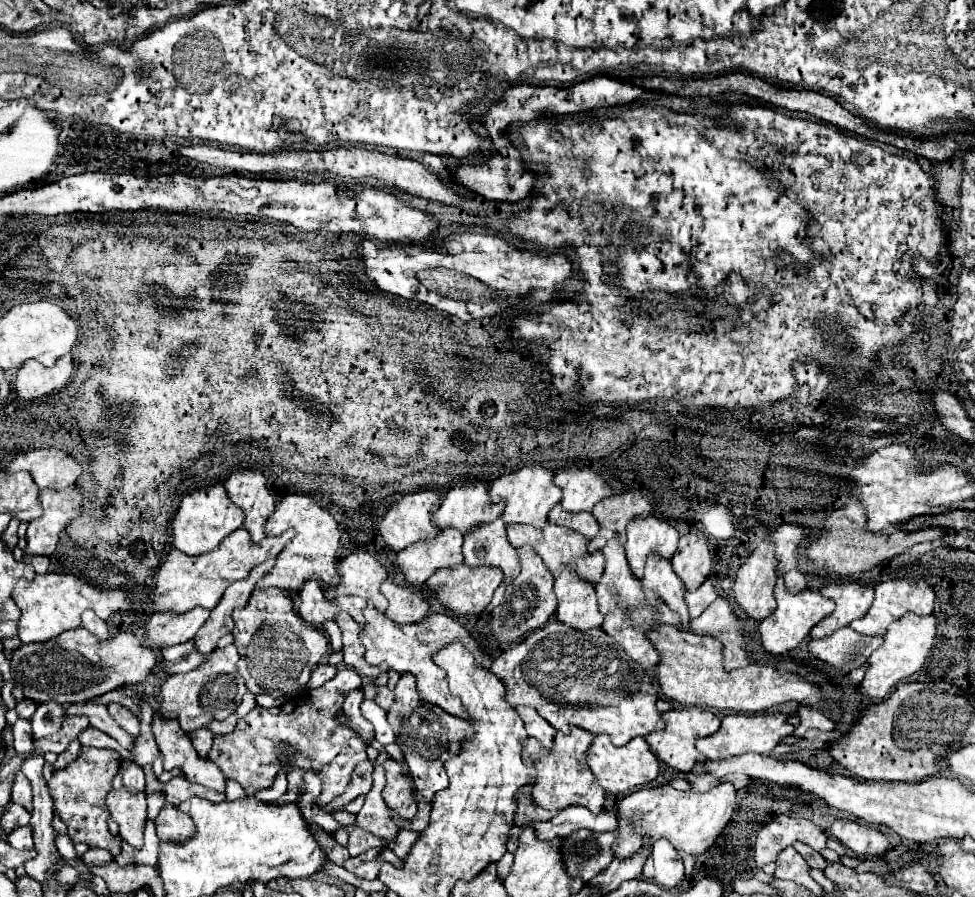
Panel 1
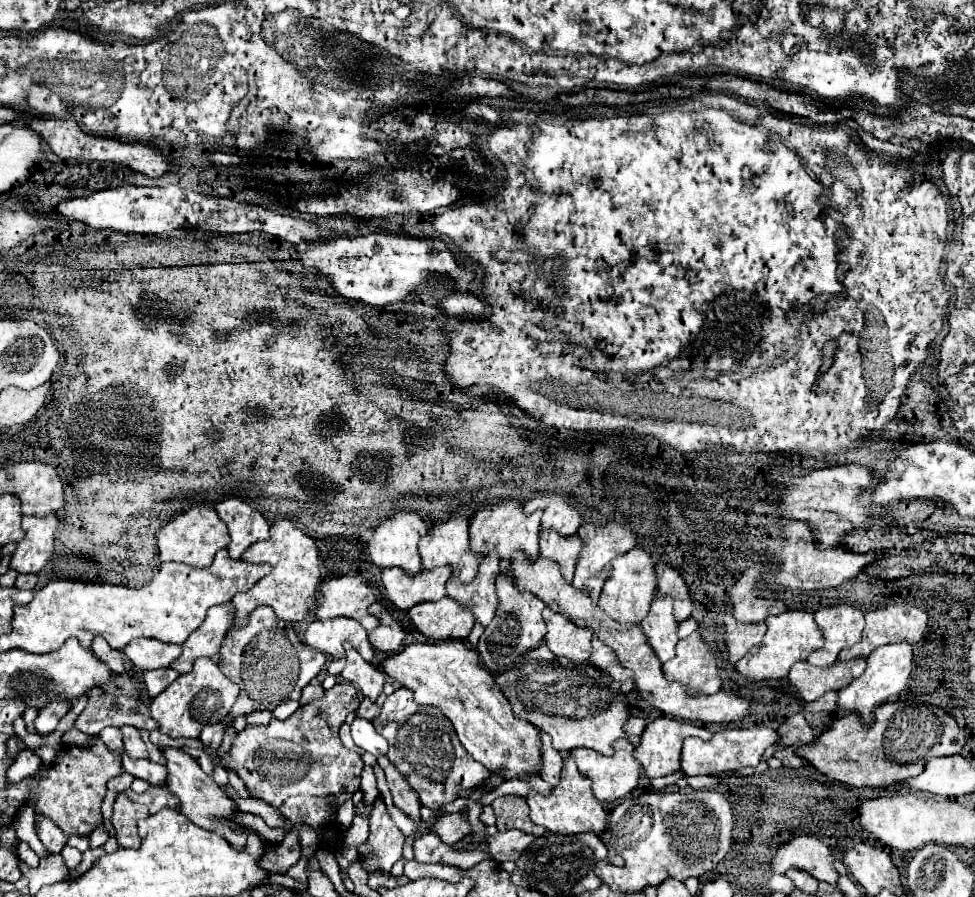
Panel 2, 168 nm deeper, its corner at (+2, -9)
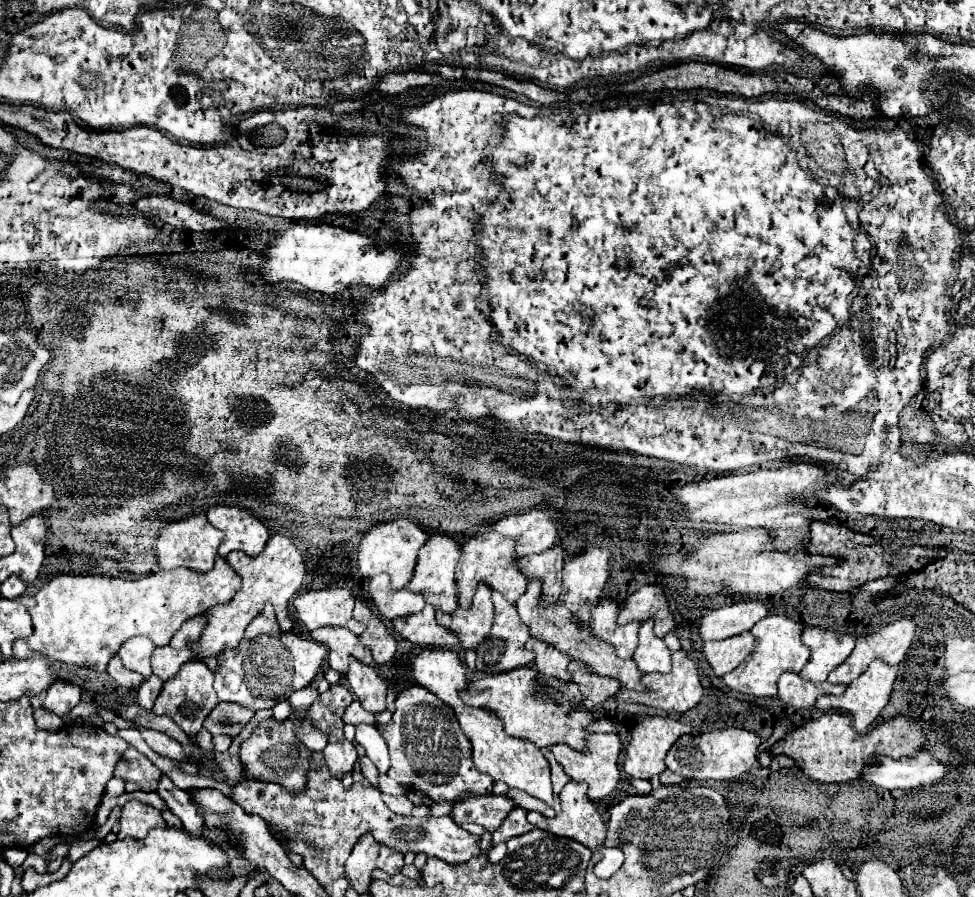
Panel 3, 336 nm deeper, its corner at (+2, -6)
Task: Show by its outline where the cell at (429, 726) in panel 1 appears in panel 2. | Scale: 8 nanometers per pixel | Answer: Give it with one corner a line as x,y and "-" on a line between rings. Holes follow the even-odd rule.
402,687
396,689
384,703
380,715
372,721
376,731
390,743
388,759
402,773
408,785
420,795
420,801
428,809
438,809
458,797
462,789
480,785
490,771
468,755
458,741
452,723
440,709
418,705
412,691

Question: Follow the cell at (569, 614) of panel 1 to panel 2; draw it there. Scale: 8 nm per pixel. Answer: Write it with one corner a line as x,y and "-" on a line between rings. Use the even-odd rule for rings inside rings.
548,607
544,609
544,623
546,623
546,637
544,643
548,649
554,653
556,659
566,659
580,667
582,663
588,661
590,657
590,641
592,641
592,631
584,627
572,625
564,615
558,615
550,611

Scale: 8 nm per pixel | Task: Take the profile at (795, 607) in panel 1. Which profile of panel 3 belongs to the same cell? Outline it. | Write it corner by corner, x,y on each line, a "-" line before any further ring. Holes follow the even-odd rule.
770,614
758,620
752,628
752,632
756,634
756,648
752,650
748,660
744,660
736,670
722,676
726,686
742,694
752,694
752,696
762,696
762,698
776,696
776,690
778,690
776,684
778,684
780,674
786,670
800,672
810,658
810,648
800,638
802,630
804,630
804,622
796,622
788,616

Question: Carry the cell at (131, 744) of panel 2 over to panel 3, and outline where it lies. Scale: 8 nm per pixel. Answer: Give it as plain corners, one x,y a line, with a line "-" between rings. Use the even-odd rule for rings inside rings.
130,746
124,752
124,756
120,758
120,762
116,764
114,776
140,784
144,792
154,792
162,772
142,752
138,752
134,746

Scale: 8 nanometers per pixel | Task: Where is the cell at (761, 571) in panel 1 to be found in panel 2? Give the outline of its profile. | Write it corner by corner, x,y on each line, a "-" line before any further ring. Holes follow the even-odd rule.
728,611
724,613
724,643
728,649
728,663
738,663
752,647
760,645
766,625
764,623
738,623

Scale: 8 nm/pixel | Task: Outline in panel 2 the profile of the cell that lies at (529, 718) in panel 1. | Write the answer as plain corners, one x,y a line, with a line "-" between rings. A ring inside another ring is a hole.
542,735
542,773
540,777
552,785
560,781
560,769
562,769
562,755
552,747
548,735

